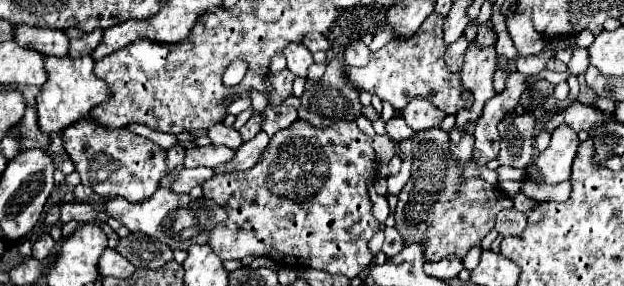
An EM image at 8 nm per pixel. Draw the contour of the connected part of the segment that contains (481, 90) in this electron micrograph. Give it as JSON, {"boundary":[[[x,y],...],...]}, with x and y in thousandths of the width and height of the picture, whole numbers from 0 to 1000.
{"boundary":[[[758,136],[745,178],[745,220],[739,241],[739,283],[742,304],[758,325],[758,367],[752,381],[739,381],[732,395],[732,451],[745,451],[745,430],[764,416],[774,388],[774,367],[780,346],[793,339],[790,304],[790,255],[796,241],[800,185],[793,157],[774,164]]]}

